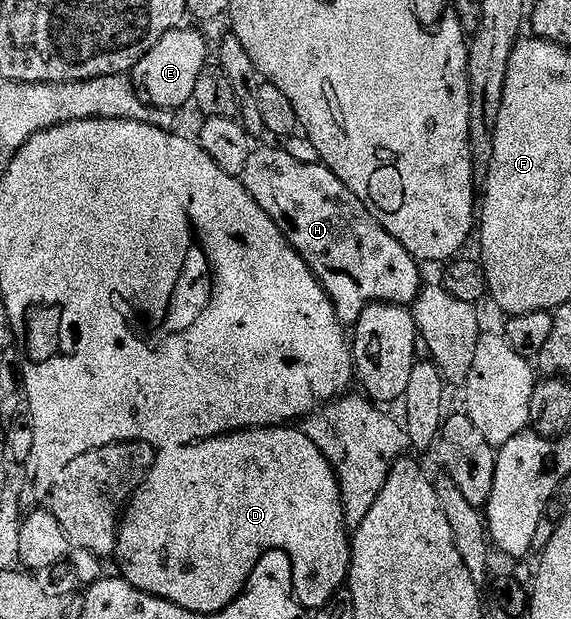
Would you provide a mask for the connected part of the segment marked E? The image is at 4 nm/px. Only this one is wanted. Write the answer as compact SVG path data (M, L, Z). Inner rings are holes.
M176 29L165 33L145 57L136 65L133 82L141 92L144 100L156 109L162 107L183 107L190 104L195 97L195 86L199 74L208 66L207 43L195 31Z

